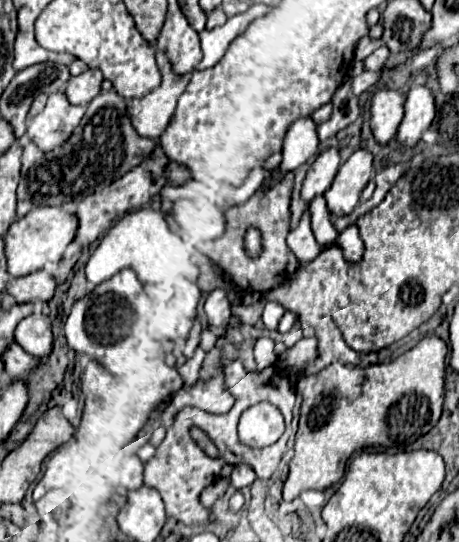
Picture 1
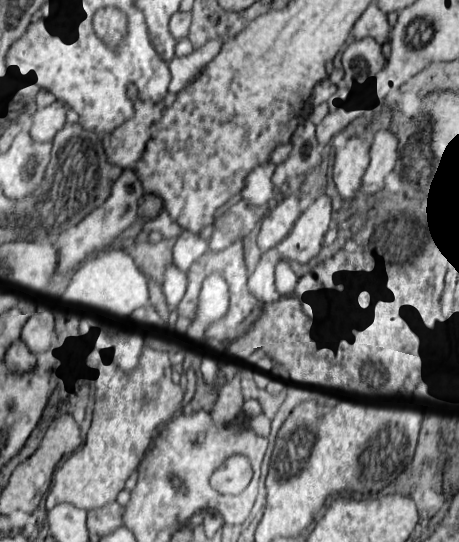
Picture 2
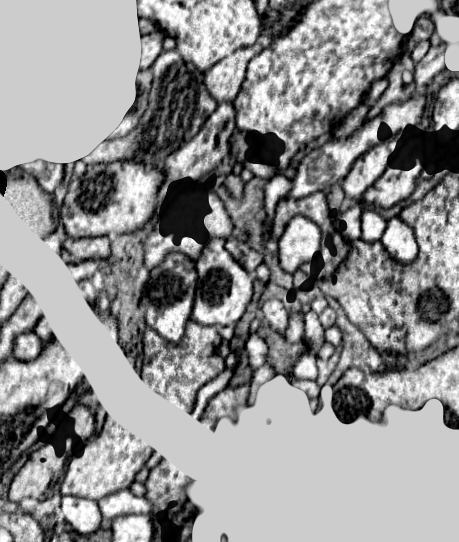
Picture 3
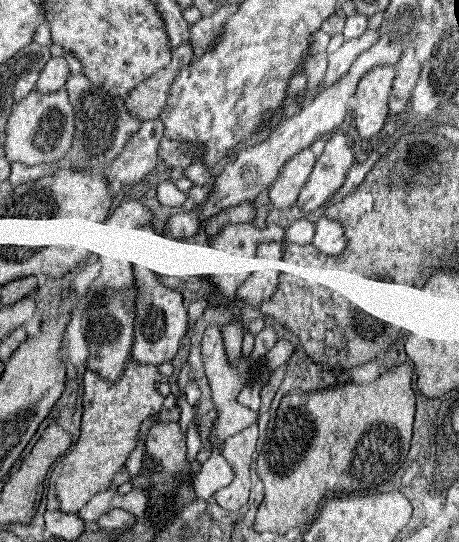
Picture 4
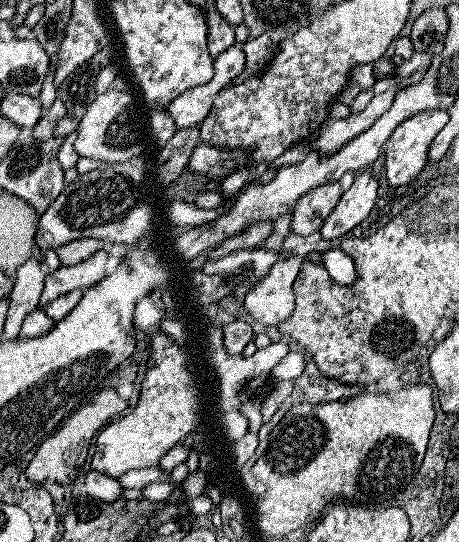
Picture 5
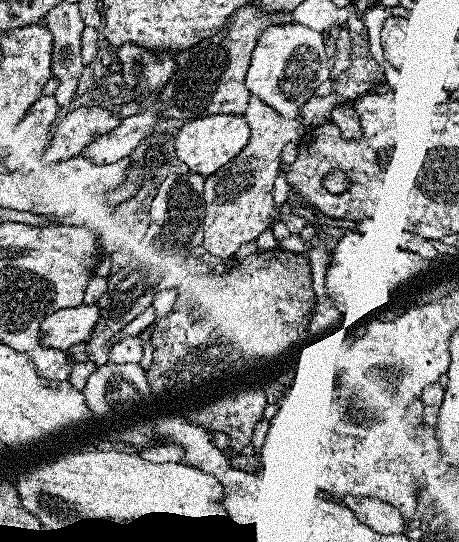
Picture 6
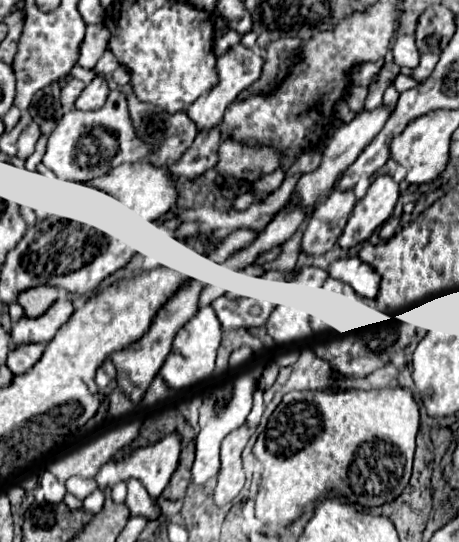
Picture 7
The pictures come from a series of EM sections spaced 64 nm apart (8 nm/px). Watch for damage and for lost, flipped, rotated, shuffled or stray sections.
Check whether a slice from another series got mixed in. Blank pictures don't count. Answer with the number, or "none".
6

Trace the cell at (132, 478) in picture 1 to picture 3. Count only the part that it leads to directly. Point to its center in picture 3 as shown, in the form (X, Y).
(123, 503)

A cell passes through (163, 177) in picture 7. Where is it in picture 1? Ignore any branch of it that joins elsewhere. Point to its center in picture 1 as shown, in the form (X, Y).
(39, 239)

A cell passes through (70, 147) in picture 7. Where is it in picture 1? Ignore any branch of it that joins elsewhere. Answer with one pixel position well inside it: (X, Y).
(53, 128)

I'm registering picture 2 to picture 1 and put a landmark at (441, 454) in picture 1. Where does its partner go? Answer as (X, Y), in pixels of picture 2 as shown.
(414, 494)

